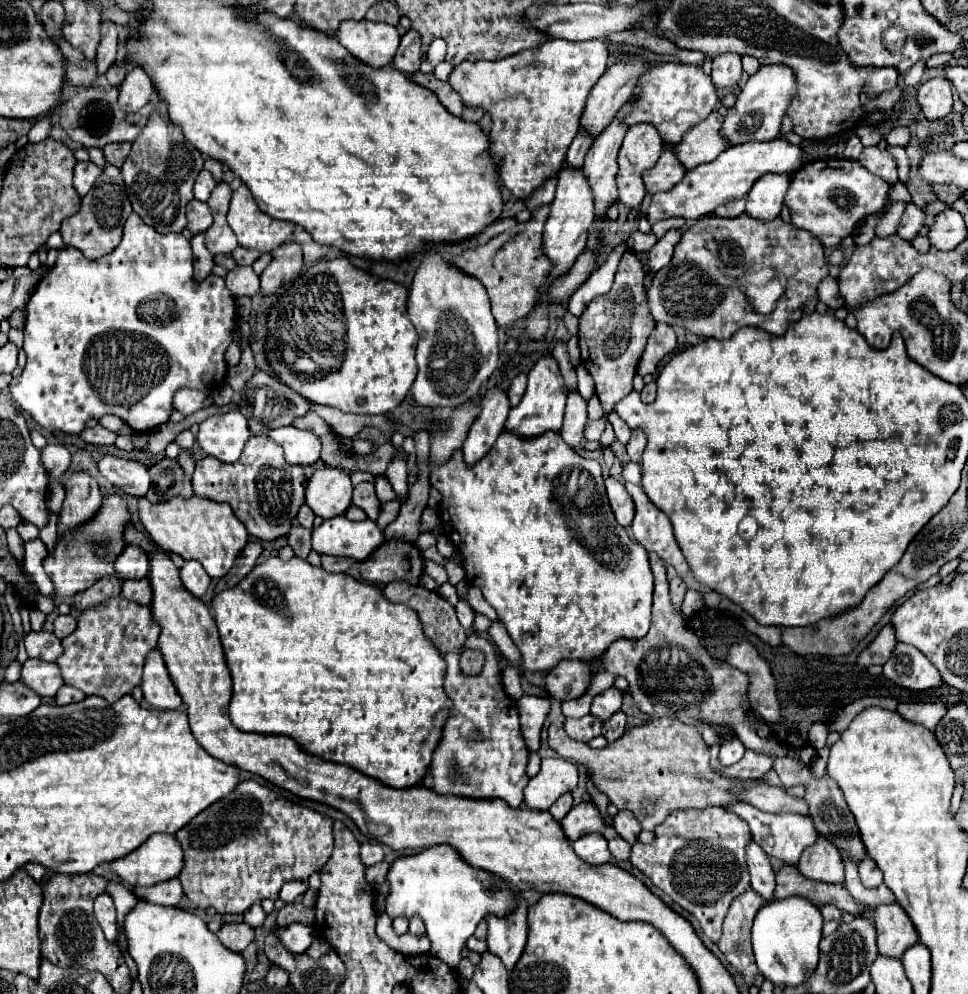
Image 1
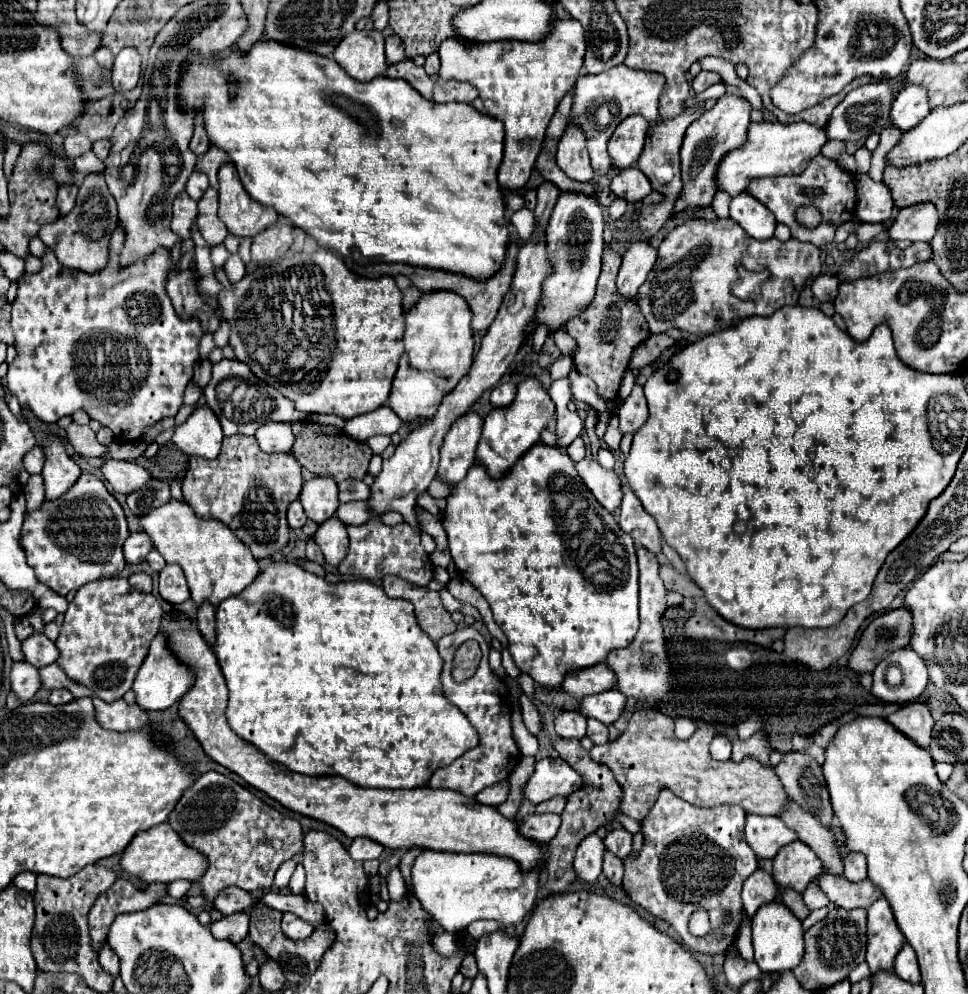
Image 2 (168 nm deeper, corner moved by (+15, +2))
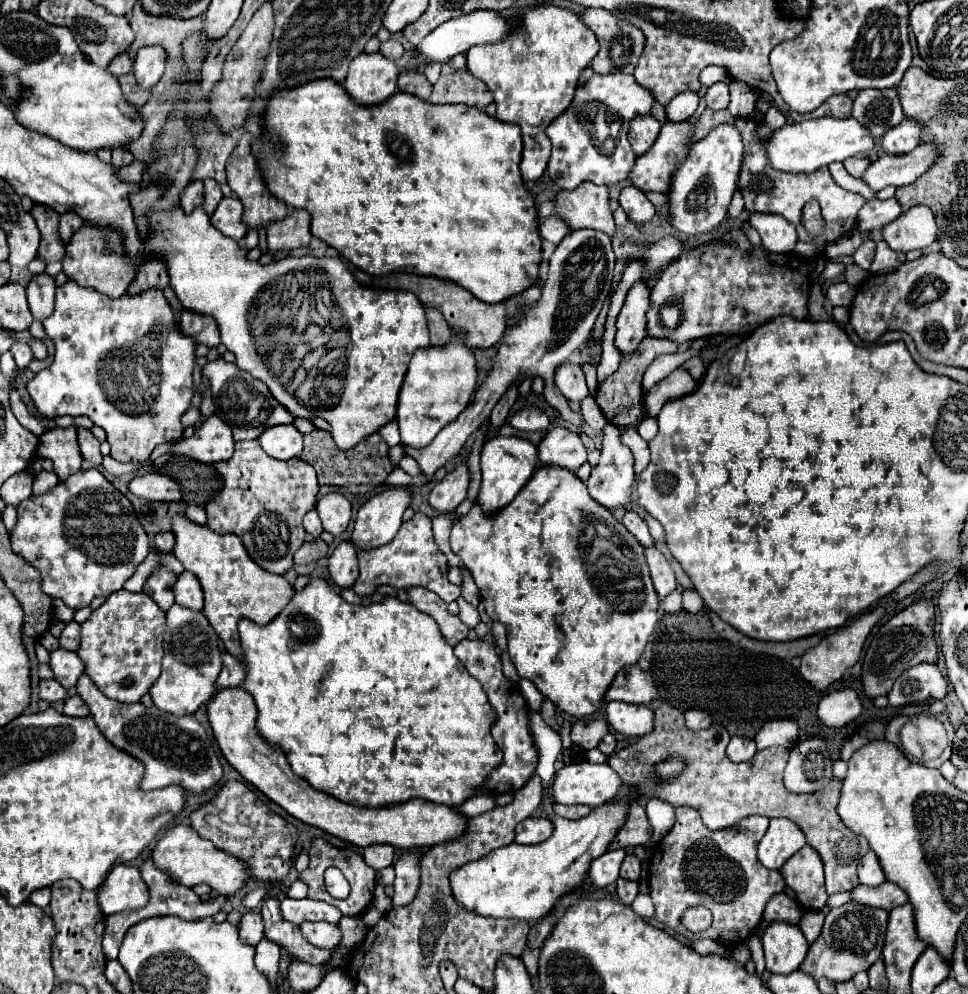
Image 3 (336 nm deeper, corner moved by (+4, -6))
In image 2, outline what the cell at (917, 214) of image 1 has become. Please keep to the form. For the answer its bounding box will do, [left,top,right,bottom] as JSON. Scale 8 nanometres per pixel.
[856,176,894,222]

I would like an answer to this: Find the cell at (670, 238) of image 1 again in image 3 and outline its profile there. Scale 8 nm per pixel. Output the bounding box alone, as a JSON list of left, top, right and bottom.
[615,280,649,356]

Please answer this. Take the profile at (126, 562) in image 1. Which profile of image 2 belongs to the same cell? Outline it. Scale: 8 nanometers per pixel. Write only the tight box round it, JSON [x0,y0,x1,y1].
[124,532,152,564]

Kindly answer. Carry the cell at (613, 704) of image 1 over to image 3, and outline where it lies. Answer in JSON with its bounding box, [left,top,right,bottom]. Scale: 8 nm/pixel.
[605,702,655,736]

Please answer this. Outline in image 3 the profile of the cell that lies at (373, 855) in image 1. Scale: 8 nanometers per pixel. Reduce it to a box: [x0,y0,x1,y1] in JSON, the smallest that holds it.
[363,844,395,872]

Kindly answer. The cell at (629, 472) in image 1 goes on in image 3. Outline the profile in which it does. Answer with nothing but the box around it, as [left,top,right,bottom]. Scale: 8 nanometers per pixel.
[639,418,657,440]

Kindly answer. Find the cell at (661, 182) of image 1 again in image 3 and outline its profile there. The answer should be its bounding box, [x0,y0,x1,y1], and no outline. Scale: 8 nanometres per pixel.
[619,186,655,224]

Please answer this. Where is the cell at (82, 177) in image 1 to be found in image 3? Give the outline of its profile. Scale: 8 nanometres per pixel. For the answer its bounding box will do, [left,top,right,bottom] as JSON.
[59,212,85,244]

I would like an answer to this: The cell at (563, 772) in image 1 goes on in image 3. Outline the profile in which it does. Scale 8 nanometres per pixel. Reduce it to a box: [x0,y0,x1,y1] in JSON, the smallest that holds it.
[553,760,623,808]

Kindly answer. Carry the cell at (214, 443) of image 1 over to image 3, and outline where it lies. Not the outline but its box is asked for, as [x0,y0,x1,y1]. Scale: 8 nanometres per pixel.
[175,416,233,464]

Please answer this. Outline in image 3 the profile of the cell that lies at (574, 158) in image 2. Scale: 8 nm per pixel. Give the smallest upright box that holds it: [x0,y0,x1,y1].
[539,182,615,236]

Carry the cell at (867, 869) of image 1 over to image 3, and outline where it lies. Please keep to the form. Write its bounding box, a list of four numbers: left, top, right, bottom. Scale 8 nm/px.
[857,850,887,886]

